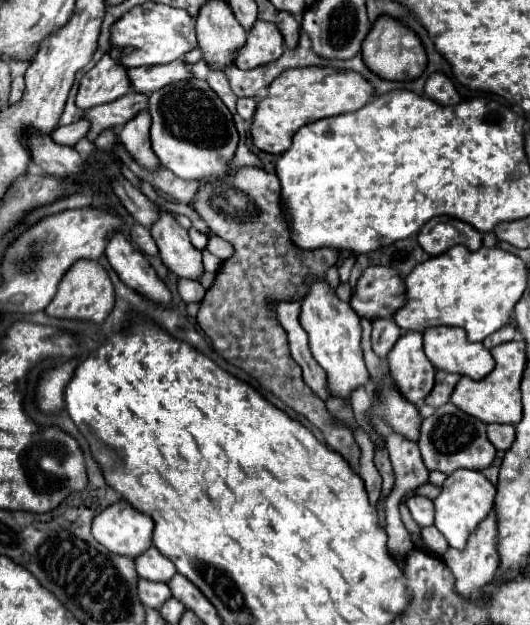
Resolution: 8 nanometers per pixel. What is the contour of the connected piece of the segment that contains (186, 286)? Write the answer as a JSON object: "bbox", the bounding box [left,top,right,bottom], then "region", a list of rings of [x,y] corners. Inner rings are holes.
{"bbox":[179,279,205,303],"region":[[[179,279],[179,295],[185,303],[199,303],[205,295],[205,289],[197,283],[197,281],[189,281],[189,279]]]}

